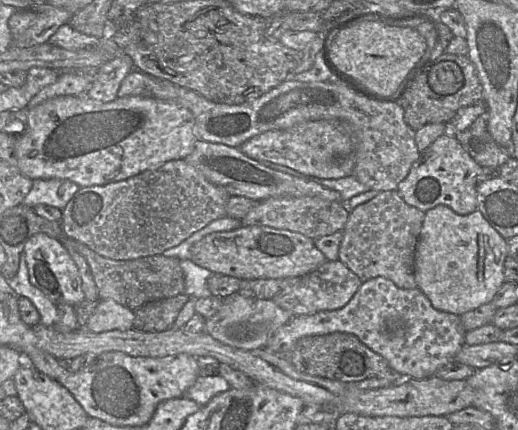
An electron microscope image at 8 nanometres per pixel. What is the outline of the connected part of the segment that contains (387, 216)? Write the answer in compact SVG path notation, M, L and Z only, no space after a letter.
M397 190L379 192L351 211L343 229L339 260L362 282L381 276L401 289L417 288L414 257L424 218L425 212L407 204Z

